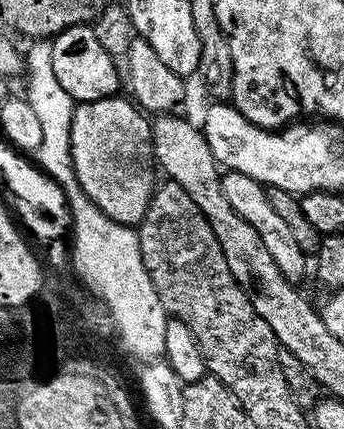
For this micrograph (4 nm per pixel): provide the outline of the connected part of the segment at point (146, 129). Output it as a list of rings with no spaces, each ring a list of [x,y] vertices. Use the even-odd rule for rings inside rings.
[[[121,95],[76,104],[70,126],[71,159],[83,192],[115,223],[139,224],[154,192],[150,120]]]

